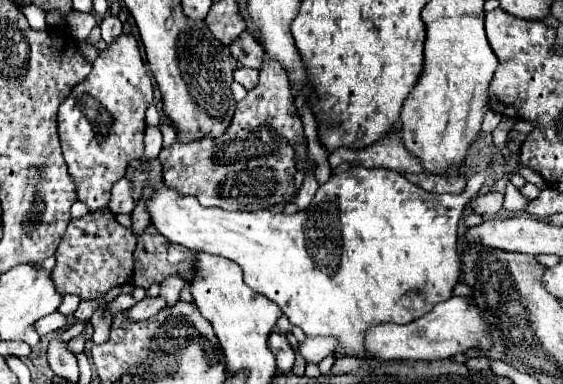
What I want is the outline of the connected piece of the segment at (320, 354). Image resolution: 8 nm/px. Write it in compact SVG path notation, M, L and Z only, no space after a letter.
M305 338L303 344L299 344L299 354L307 362L321 362L325 356L331 356L337 346L335 338Z

